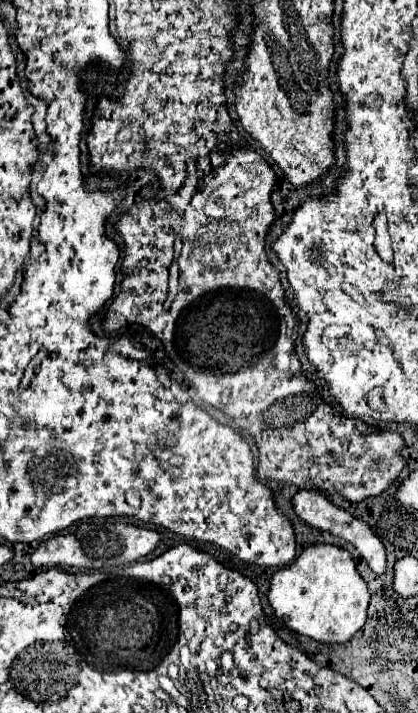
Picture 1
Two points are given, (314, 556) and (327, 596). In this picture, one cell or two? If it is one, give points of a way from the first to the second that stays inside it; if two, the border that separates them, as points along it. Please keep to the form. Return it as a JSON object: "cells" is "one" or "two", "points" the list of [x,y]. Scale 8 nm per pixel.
{"cells":"one","points":[[334,584]]}

